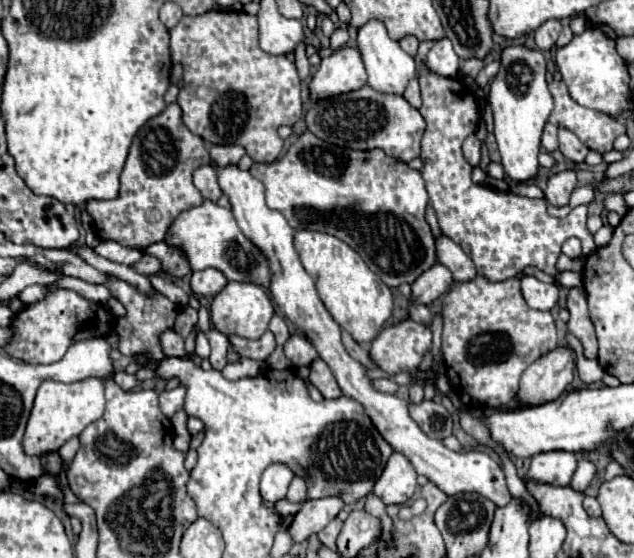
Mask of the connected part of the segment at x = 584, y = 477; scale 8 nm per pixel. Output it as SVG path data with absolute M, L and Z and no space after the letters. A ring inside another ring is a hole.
M580 458L580 460L578 460L578 468L576 468L576 472L574 472L574 478L572 478L570 486L572 486L574 490L578 490L578 492L584 492L584 490L588 488L590 480L594 478L594 472L596 472L594 464Z

